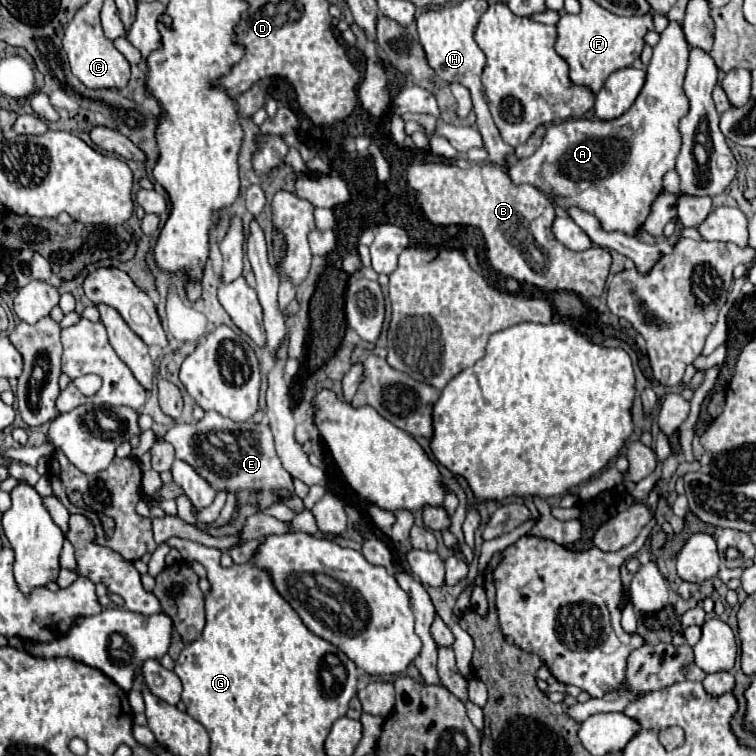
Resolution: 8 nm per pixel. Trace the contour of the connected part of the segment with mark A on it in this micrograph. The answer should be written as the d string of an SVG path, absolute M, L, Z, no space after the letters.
M669 24L661 32L659 44L653 48L653 58L647 66L645 84L639 92L633 106L615 120L565 120L559 124L553 124L547 128L543 144L535 150L533 156L517 160L515 166L511 166L509 178L513 184L531 184L547 194L553 194L557 200L555 204L563 210L577 206L589 214L593 214L603 230L607 232L623 232L629 236L635 236L635 232L643 226L651 202L657 198L657 194L663 192L663 176L665 172L675 168L675 160L681 148L681 134L679 134L679 120L687 114L687 96L683 92L683 78L687 70L689 60L689 46L683 34L683 28L679 24Z

